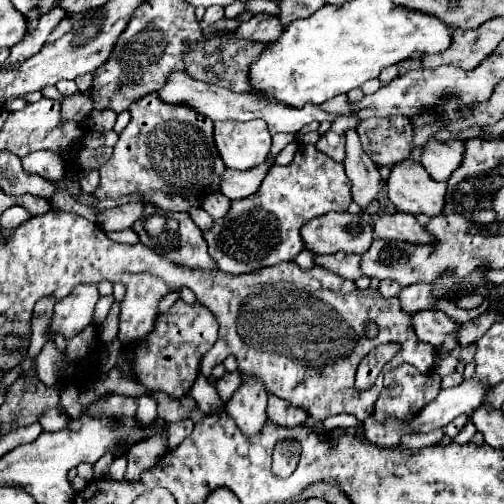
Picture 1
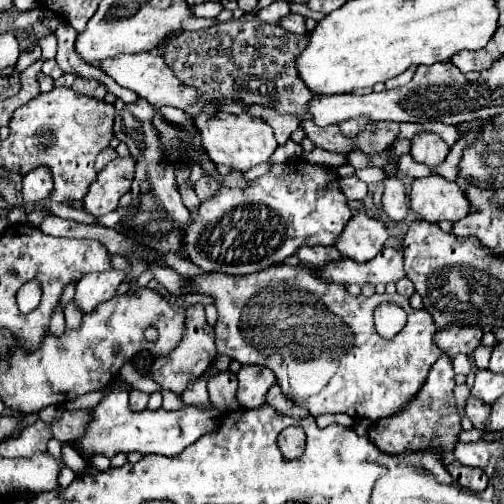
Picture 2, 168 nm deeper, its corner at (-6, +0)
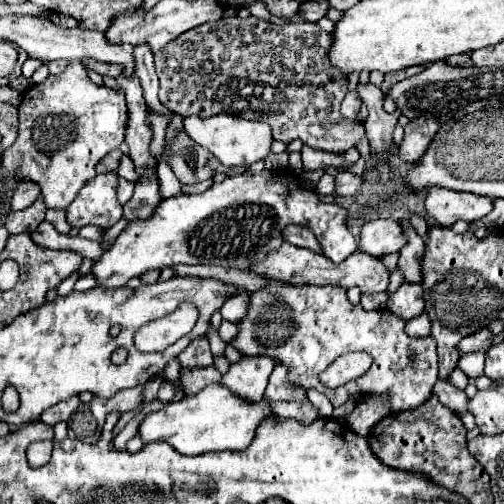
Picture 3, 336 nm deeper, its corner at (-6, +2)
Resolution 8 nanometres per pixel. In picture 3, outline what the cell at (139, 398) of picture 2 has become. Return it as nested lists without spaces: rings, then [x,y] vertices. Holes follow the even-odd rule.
[[[134,386],[134,388],[128,388],[128,390],[118,392],[118,410],[120,412],[132,410],[140,402],[142,402],[142,386]]]

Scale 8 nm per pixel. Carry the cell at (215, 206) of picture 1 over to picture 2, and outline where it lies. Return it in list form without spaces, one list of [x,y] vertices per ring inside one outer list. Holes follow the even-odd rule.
[[[202,176],[200,180],[194,182],[194,192],[196,192],[196,196],[198,196],[200,200],[208,200],[208,198],[212,198],[212,196],[216,194],[216,190],[218,190],[218,182],[212,180],[212,178]]]

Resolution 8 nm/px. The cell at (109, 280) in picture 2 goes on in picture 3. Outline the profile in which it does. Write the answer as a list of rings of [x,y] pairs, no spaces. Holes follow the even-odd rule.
[[[262,170],[260,174],[228,176],[202,194],[180,194],[162,200],[150,220],[134,220],[116,238],[114,246],[92,266],[96,284],[120,288],[146,270],[162,270],[172,264],[206,264],[248,270],[254,262],[282,246],[282,230],[290,224],[308,227],[322,244],[324,256],[342,262],[358,250],[348,226],[348,210],[320,202],[312,188],[302,188],[296,174]]]

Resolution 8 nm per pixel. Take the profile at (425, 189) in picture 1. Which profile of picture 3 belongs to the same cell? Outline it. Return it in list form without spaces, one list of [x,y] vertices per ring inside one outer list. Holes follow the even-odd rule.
[[[430,188],[424,200],[426,214],[440,226],[452,226],[458,220],[480,220],[492,208],[492,200],[486,196],[474,196],[470,192],[456,192],[448,188]]]

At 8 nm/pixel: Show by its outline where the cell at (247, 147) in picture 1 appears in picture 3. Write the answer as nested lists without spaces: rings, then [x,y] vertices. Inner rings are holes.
[[[216,114],[210,118],[190,116],[184,120],[184,128],[194,142],[210,150],[224,166],[250,166],[258,160],[264,160],[270,154],[274,142],[268,124],[256,120],[244,120],[242,116],[234,114]]]

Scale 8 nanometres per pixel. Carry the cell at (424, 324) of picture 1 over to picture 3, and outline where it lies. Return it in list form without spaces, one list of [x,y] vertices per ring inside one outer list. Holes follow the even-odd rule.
[[[482,328],[480,332],[462,338],[456,348],[460,354],[468,354],[468,352],[478,352],[478,350],[488,350],[490,344],[492,344],[492,332],[488,328]]]

